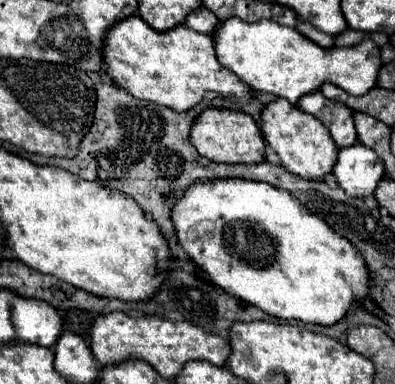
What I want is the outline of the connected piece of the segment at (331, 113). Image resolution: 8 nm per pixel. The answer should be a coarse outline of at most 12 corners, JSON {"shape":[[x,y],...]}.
{"shape":[[308,93],[298,107],[320,119],[338,147],[358,141],[354,111]]}

